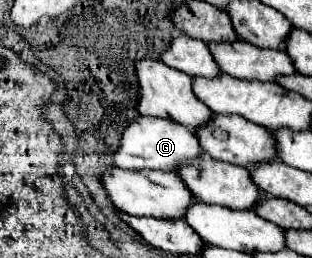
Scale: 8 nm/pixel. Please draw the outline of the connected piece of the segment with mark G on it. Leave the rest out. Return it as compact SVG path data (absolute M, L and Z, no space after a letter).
M135 117L129 121L129 127L123 129L119 147L109 153L113 163L121 169L159 169L159 171L175 171L183 165L183 161L191 161L201 157L203 151L197 143L197 137L185 129L185 125L177 125L177 121L161 119L161 117Z

